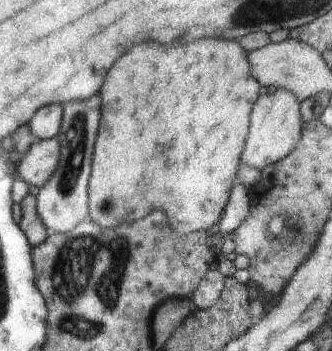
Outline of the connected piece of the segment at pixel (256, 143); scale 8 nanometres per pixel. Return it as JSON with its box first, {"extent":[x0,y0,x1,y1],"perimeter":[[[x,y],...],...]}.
{"extent":[242,89,301,170],"perimeter":[[[279,89],[273,94],[266,92],[257,100],[253,108],[253,122],[249,128],[248,144],[242,153],[242,164],[261,170],[267,164],[277,162],[287,156],[300,142],[301,116],[297,96],[289,89]]]}

